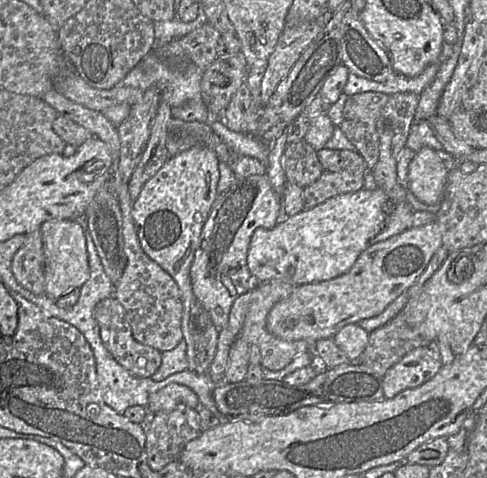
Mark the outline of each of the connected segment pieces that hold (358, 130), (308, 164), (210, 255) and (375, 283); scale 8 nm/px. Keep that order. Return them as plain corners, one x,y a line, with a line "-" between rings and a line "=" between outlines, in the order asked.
364,92
348,98
343,109
340,130
365,160
368,171
379,158
379,138
376,122
390,95
=
306,141
288,144
284,168
287,181
302,188
314,183
324,172
317,151
=
267,174
236,179
226,192
217,196
202,229
200,244
190,268
190,279
195,297
219,331
227,325
237,297
253,287
253,277
247,265
253,233
258,228
272,229
287,218
283,214
282,198
272,189
=
438,221
409,228
364,250
346,273
331,280
302,284
295,287
285,299
277,302
267,316
267,329
283,340
312,340
333,337
341,328
379,315
399,295
411,287
422,274
434,253
442,245
443,224

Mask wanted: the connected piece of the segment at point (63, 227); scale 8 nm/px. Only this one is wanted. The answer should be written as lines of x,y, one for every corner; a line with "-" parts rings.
53,219
40,226
45,256
45,295
57,300
65,292
81,286
89,279
90,269
86,237
82,226
72,219

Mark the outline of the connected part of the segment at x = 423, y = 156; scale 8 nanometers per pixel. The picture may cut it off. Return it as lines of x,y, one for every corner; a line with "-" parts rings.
421,148
408,167
407,188
422,203
439,204
443,198
449,171
437,152

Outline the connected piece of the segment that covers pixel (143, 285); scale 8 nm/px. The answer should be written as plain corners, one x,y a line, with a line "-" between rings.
128,183
118,189
118,200
123,217
124,251
127,265
121,278
114,284
113,296
124,307
134,339
160,352
174,349
182,340
181,320
183,303
175,280
143,251
131,215
132,200

